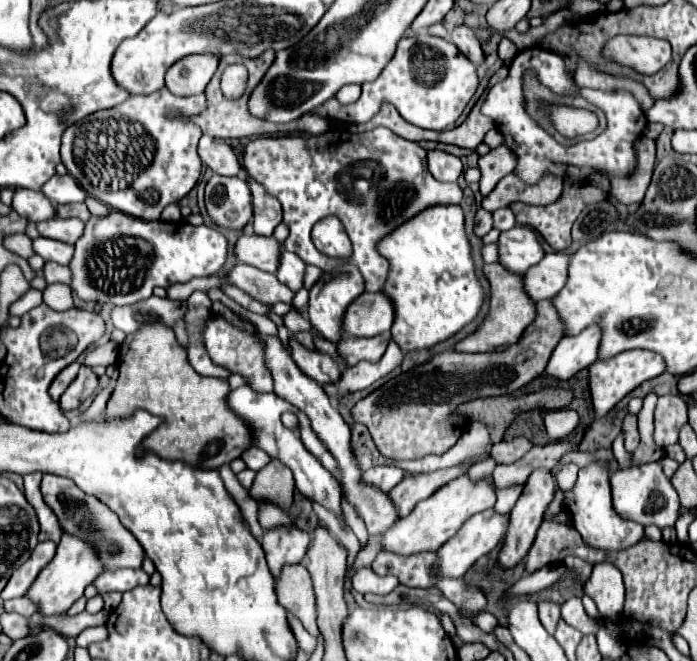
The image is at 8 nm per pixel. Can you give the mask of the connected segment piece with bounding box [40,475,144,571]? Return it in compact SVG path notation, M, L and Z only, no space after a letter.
M44 475L40 491L46 505L58 517L62 531L66 535L86 537L86 541L90 541L90 545L98 549L98 557L102 557L104 571L124 569L124 567L130 567L130 569L142 567L142 559L144 559L142 545L138 545L136 537L118 521L118 515L108 505L102 505L102 501L98 501L94 495L86 495L70 479L58 477L58 475Z

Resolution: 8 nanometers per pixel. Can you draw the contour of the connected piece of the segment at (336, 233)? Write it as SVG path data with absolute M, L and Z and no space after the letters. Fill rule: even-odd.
M324 217L314 225L312 229L312 241L320 253L326 253L334 259L346 259L350 257L350 239L346 235L346 229L342 229L342 223L338 217Z

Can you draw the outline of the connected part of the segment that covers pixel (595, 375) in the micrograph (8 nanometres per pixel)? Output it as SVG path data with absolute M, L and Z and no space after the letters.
M642 349L624 351L620 355L614 355L614 357L606 359L606 361L592 363L590 369L588 369L588 383L590 383L590 395L592 395L592 403L594 403L596 417L604 417L632 389L636 389L640 383L644 383L644 381L660 375L662 371L664 371L662 357L658 353L642 351Z

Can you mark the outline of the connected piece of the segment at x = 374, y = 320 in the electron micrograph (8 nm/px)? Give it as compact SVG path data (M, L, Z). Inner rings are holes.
M362 293L346 309L346 317L342 319L342 337L374 337L384 331L390 331L392 323L394 323L394 307L390 299L382 293Z

